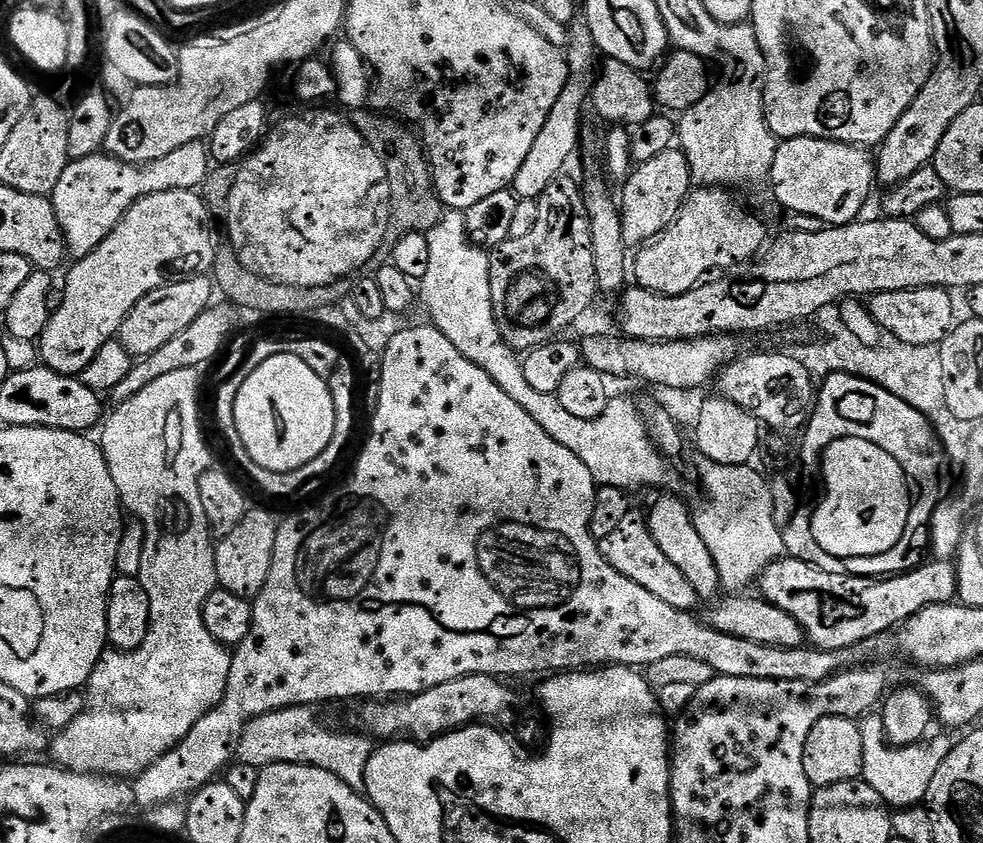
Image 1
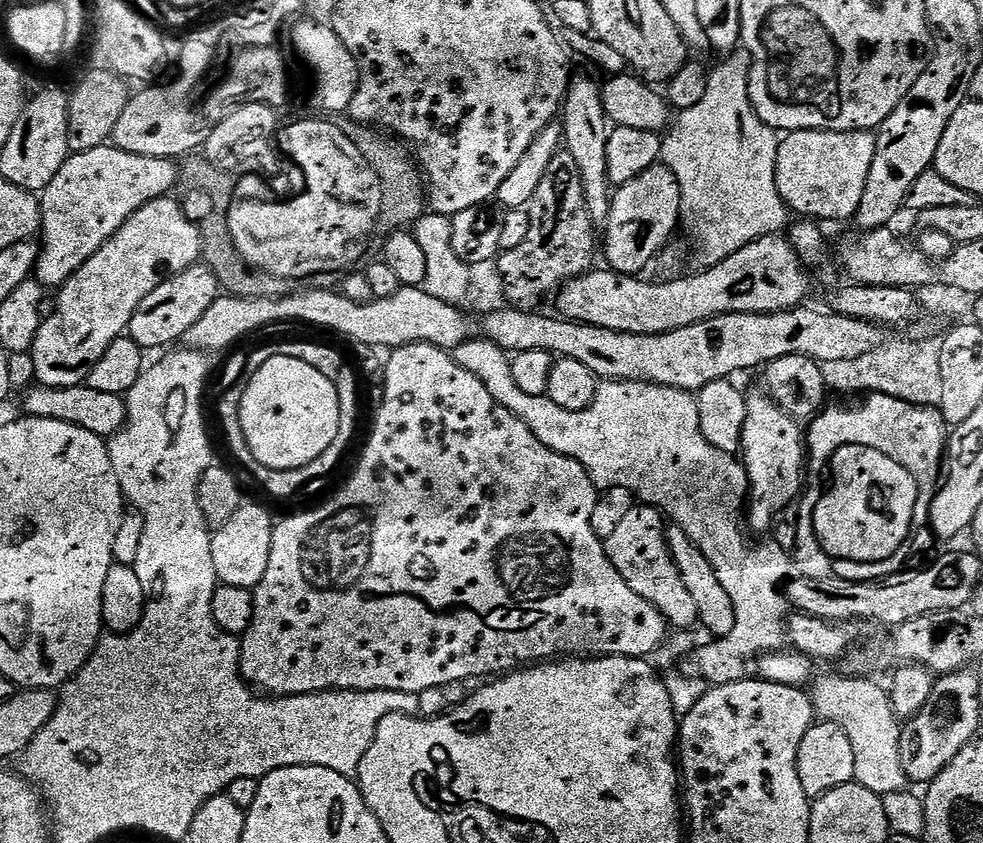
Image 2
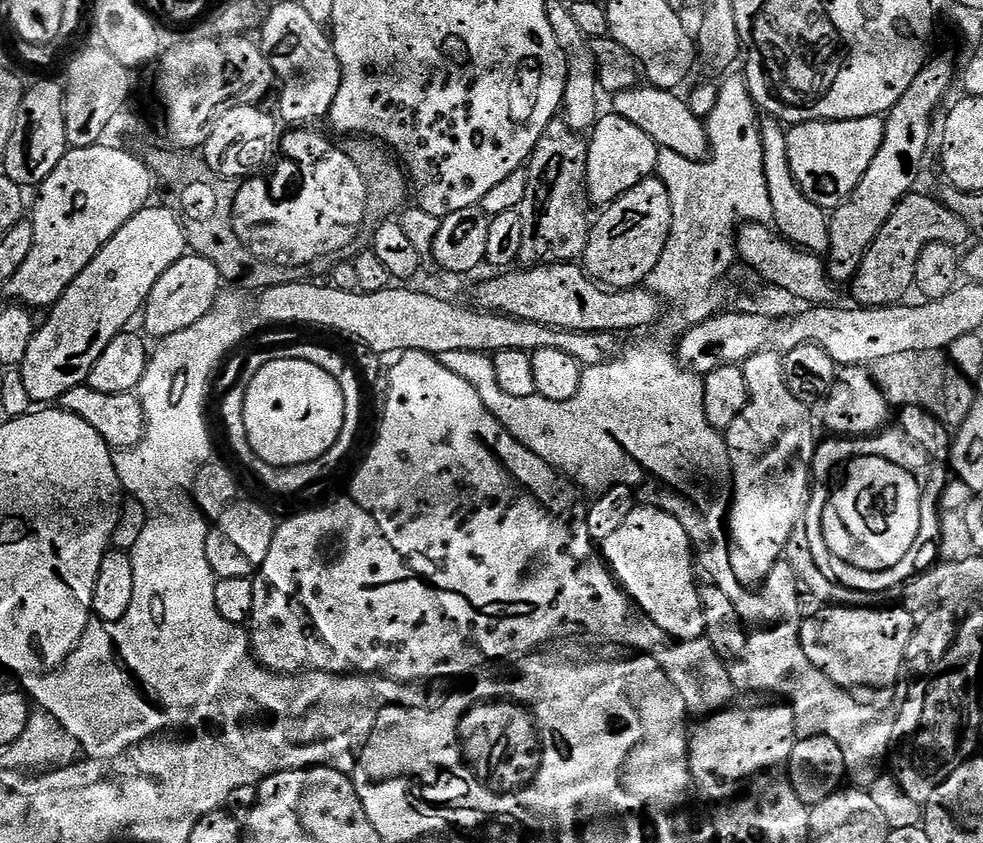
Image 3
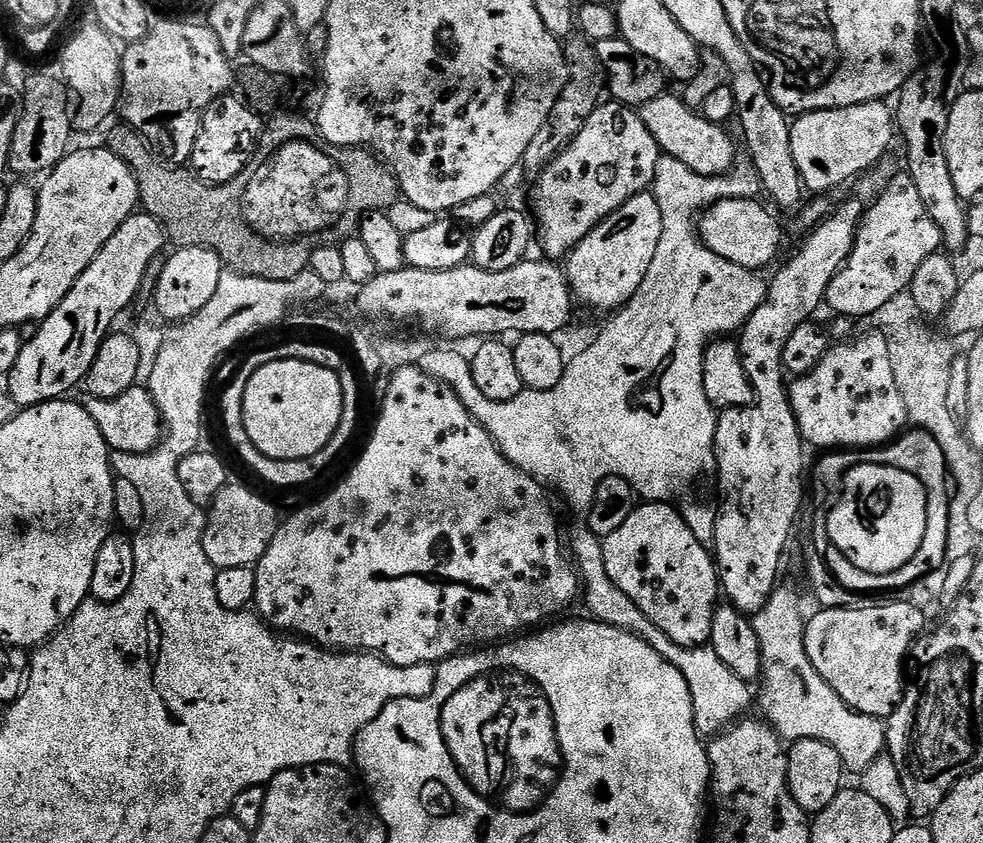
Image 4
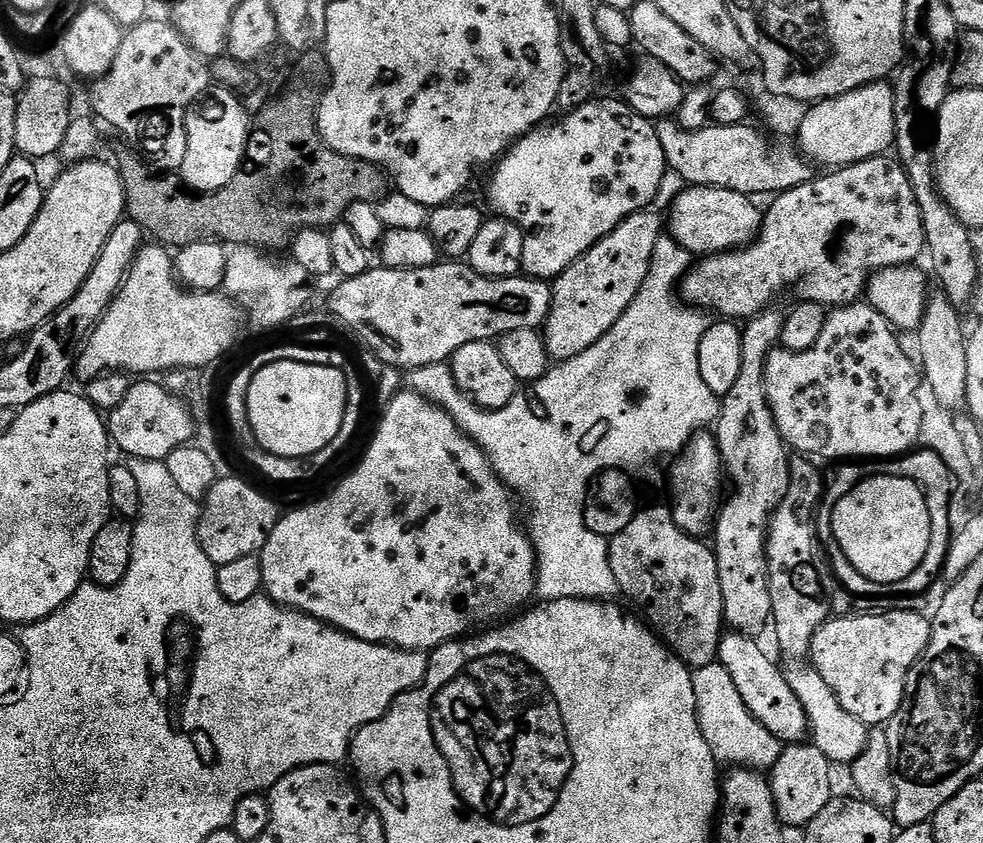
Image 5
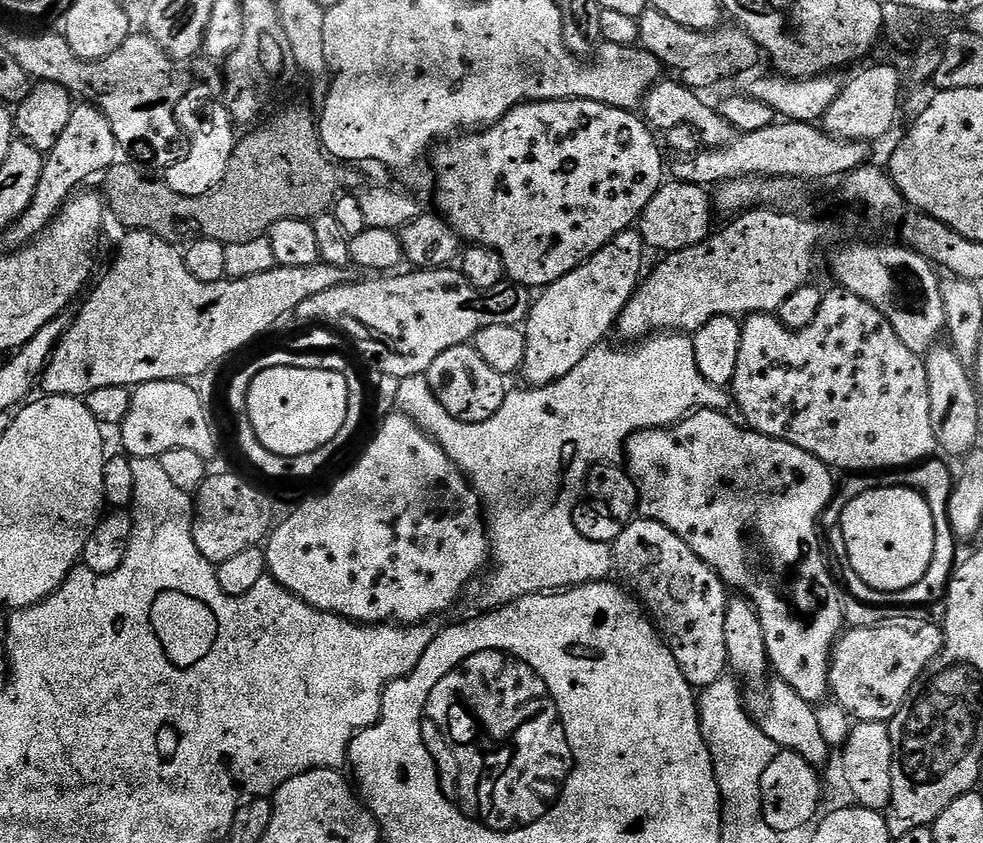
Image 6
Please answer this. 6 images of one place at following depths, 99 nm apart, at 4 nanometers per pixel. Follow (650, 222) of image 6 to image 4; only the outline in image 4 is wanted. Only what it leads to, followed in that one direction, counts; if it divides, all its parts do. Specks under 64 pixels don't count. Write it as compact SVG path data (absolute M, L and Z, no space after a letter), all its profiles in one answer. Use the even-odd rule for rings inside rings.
M759 199L750 200L719 200L708 209L702 220L702 236L706 241L710 250L714 250L714 254L718 254L722 258L726 258L730 262L734 262L743 268L751 268L753 270L764 270L767 264L775 265L777 263L776 255L780 252L780 247L784 244L784 232L780 229L780 224L776 221L777 213L775 211L767 212L760 205Z

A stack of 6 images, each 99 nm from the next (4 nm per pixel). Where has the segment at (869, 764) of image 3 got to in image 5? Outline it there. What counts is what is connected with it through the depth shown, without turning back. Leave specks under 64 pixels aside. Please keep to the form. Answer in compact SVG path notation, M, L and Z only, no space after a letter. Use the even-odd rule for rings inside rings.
M804 662L789 664L792 665L787 665L786 675L790 682L790 690L794 690L794 694L798 694L798 702L802 702L802 710L806 710L811 743L816 744L818 750L822 750L822 754L826 754L826 758L832 765L851 766L858 758L858 754L862 754L862 750L866 750L869 725L854 718L854 714L842 710L842 702L838 702L834 690L830 690L830 686L826 686L826 682L822 682L822 674L818 674L816 668Z

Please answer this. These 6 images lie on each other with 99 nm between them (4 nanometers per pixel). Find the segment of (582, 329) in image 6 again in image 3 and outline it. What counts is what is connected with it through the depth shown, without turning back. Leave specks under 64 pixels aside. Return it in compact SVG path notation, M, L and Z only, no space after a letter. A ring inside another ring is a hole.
M658 178L639 180L633 188L626 190L617 200L603 209L600 217L595 217L590 228L588 245L582 257L583 267L593 280L613 289L635 288L643 285L648 275L658 266L658 258L662 258L662 250L666 250L666 238L670 234L670 194L666 186Z

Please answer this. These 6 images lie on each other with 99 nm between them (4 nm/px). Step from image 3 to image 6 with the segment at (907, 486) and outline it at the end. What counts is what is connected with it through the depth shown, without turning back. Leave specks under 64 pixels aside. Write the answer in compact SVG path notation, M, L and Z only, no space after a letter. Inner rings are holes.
M877 486L866 490L866 494L858 494L858 498L854 498L848 502L846 510L840 515L840 525L842 526L842 538L846 546L846 564L847 567L854 570L854 574L858 574L858 578L862 578L862 582L866 582L866 586L870 586L876 592L901 592L910 586L914 586L918 582L922 582L922 578L926 574L926 570L930 570L934 566L936 558L936 523L934 522L934 514L930 514L930 506L926 502L926 498L914 488L906 488L903 486Z

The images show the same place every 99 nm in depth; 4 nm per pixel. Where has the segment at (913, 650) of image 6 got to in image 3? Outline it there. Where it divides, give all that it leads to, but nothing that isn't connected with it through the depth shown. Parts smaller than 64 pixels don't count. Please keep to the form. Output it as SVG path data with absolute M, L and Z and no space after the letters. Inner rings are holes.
M824 606L813 616L805 615L798 627L806 658L810 658L830 682L853 694L860 694L863 688L868 692L884 692L894 687L896 679L902 676L906 642L910 642L918 620L903 606L886 607Z

